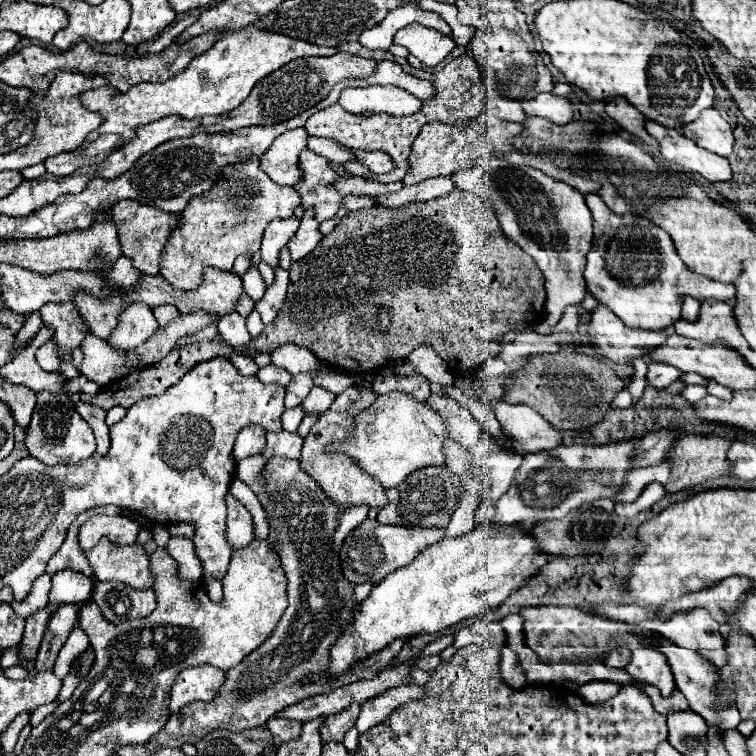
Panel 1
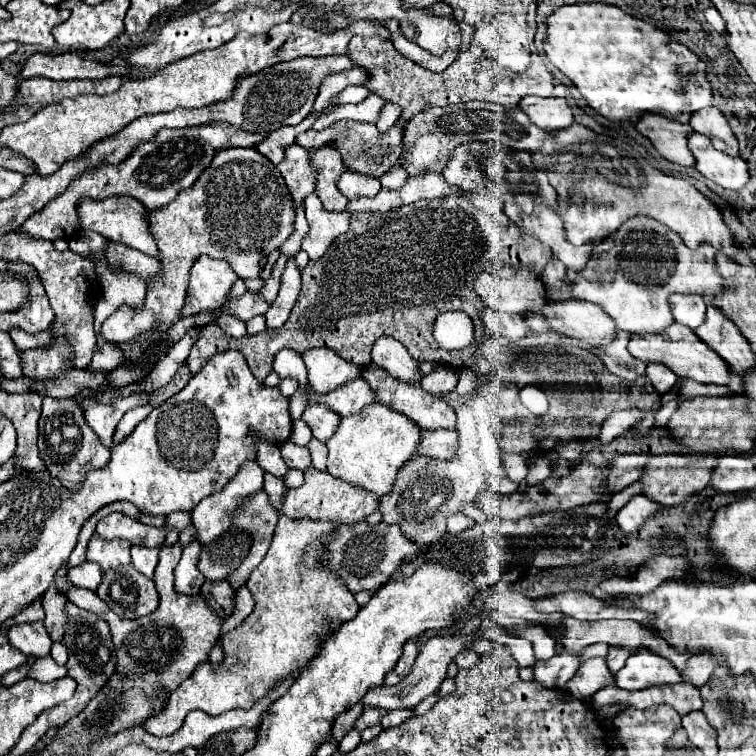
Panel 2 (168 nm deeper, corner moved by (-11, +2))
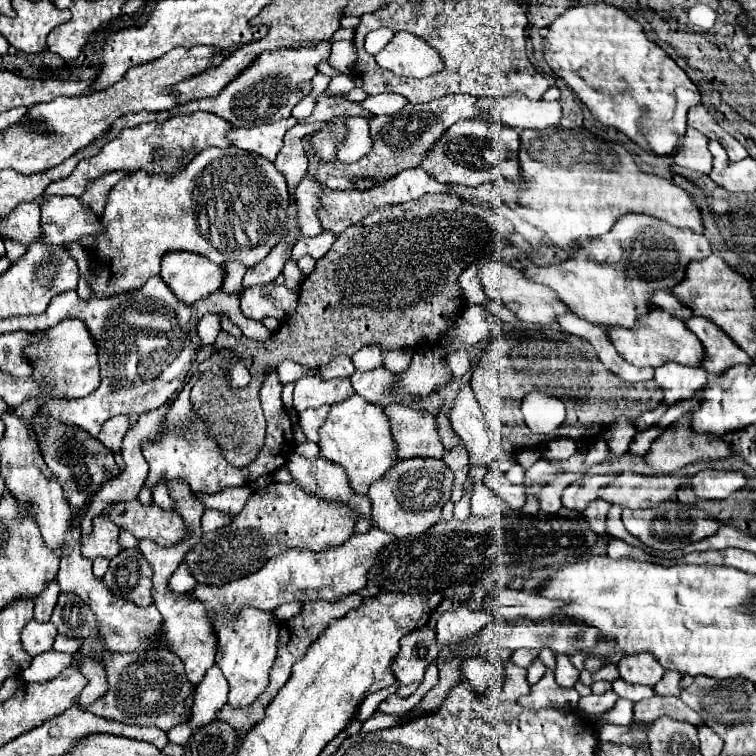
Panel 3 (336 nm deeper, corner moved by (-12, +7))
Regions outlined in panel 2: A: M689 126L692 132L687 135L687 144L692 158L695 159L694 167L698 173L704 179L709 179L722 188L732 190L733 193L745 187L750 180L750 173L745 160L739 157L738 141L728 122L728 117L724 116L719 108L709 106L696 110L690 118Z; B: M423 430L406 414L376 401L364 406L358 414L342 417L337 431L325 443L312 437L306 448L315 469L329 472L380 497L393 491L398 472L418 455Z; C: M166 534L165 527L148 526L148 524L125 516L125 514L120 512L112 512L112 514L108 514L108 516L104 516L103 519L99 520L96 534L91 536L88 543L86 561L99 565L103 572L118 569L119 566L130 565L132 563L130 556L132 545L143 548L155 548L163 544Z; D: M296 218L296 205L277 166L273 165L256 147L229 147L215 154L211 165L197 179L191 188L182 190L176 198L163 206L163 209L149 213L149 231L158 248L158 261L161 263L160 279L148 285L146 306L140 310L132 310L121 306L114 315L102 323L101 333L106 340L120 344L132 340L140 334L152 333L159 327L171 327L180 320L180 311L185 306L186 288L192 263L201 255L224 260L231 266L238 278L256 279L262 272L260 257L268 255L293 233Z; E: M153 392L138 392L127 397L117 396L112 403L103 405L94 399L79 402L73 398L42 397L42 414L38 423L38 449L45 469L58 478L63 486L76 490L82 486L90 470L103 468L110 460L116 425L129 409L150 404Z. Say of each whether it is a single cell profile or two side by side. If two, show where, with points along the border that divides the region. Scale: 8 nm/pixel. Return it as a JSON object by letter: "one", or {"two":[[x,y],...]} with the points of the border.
{"A":{"two":[[692,131],[702,133],[720,151],[730,155],[738,155]]},"B":{"two":[[324,443],[327,448],[326,471]]},"C":{"two":[[96,534],[106,539],[114,537],[125,538],[131,545]]},"D":"one","E":{"two":[[80,402],[79,404],[86,423],[109,449]]}}

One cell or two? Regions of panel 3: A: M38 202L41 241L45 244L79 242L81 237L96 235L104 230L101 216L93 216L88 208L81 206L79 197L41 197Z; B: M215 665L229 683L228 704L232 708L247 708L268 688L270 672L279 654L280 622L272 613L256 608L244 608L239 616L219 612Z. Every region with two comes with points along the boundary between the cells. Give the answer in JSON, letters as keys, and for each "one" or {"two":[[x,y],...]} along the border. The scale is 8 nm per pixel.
{"A":"one","B":"one"}

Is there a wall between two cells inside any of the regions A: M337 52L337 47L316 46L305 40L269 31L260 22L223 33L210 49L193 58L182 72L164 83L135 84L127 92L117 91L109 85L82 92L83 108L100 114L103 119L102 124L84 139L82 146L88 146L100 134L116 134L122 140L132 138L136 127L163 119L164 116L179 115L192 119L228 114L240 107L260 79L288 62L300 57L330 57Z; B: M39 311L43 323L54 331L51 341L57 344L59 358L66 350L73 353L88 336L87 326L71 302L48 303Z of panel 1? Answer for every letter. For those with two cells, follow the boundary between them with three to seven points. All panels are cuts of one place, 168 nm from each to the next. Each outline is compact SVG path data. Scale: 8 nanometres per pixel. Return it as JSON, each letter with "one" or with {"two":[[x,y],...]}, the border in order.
{"A":"one","B":"one"}

